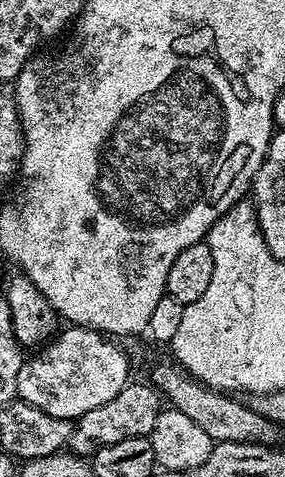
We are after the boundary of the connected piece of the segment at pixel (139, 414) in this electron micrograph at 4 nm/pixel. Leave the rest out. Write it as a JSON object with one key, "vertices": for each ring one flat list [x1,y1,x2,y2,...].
{"vertices":[[131,381,120,392,116,392,116,396,108,400,108,404,100,404,100,408,84,412,82,417,74,422,69,449,79,456,90,456,104,445,119,444,130,437,145,438,150,435,160,409,160,395,153,385,143,382]]}

